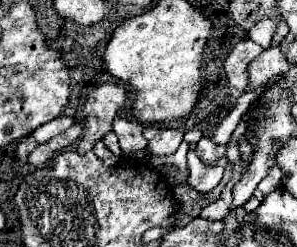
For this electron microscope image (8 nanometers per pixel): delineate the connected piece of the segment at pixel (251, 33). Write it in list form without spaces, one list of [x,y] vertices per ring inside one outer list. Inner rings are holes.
[[[262,18],[260,22],[256,22],[250,30],[248,30],[248,38],[256,44],[260,44],[262,48],[268,48],[272,42],[272,36],[276,32],[276,22],[272,22],[272,18]]]

